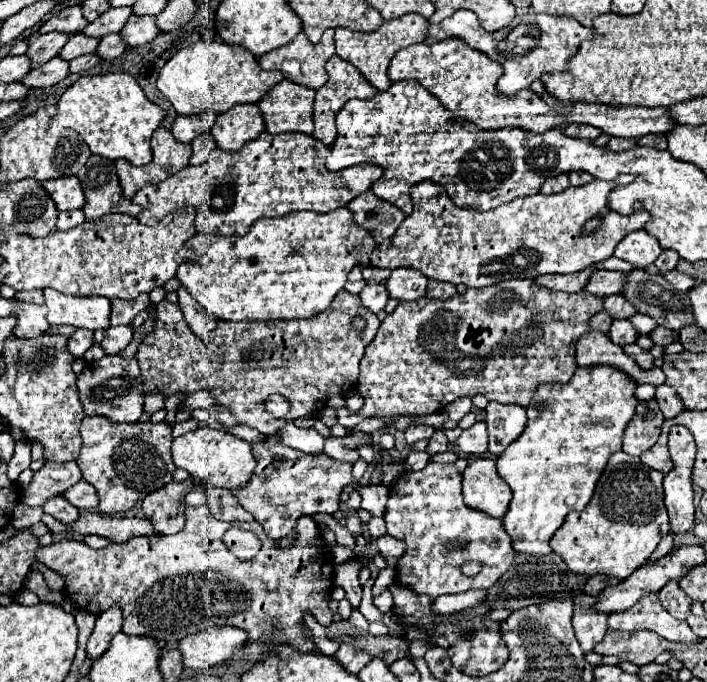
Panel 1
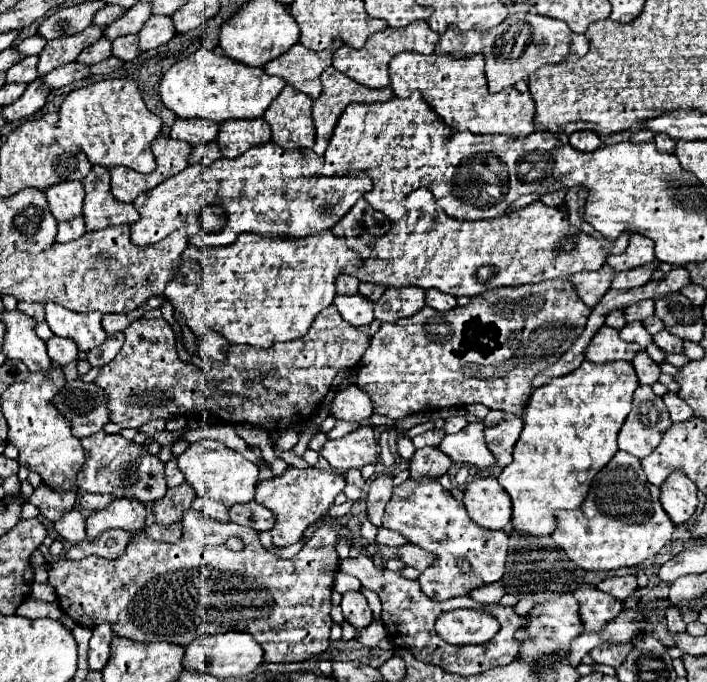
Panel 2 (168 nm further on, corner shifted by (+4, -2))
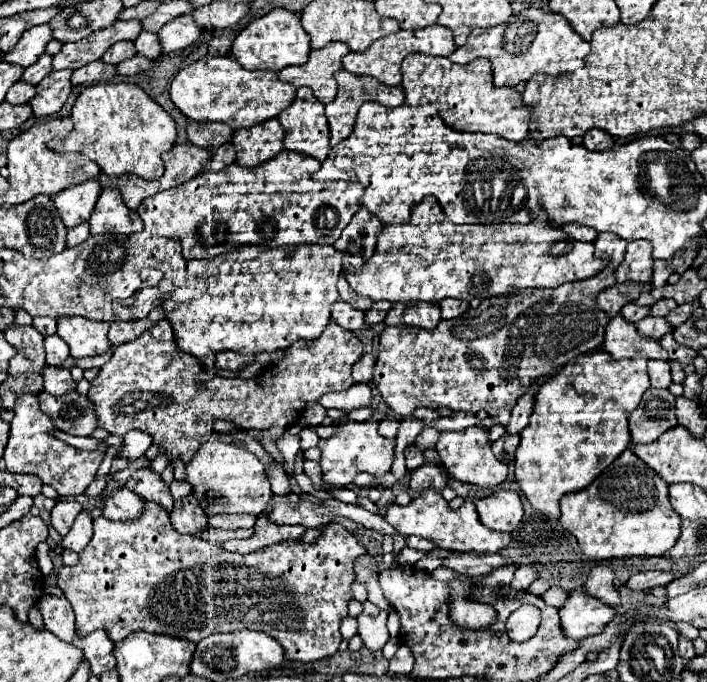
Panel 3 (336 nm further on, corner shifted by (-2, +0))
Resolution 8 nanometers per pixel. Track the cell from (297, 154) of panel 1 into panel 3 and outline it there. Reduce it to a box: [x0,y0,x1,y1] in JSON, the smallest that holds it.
[129,149,363,259]

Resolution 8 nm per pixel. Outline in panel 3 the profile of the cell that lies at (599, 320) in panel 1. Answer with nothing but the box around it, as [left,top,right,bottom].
[621,303,649,323]

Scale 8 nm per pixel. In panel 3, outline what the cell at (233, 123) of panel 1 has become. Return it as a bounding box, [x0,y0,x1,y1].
[231,119,283,167]

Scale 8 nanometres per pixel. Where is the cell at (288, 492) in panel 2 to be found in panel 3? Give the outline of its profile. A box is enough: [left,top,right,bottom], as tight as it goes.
[225,516,305,553]

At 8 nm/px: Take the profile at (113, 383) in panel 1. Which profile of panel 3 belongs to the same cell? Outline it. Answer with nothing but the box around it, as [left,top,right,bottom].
[39,389,97,435]

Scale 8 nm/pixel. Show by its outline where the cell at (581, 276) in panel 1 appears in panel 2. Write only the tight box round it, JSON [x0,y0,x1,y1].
[569,265,615,309]

